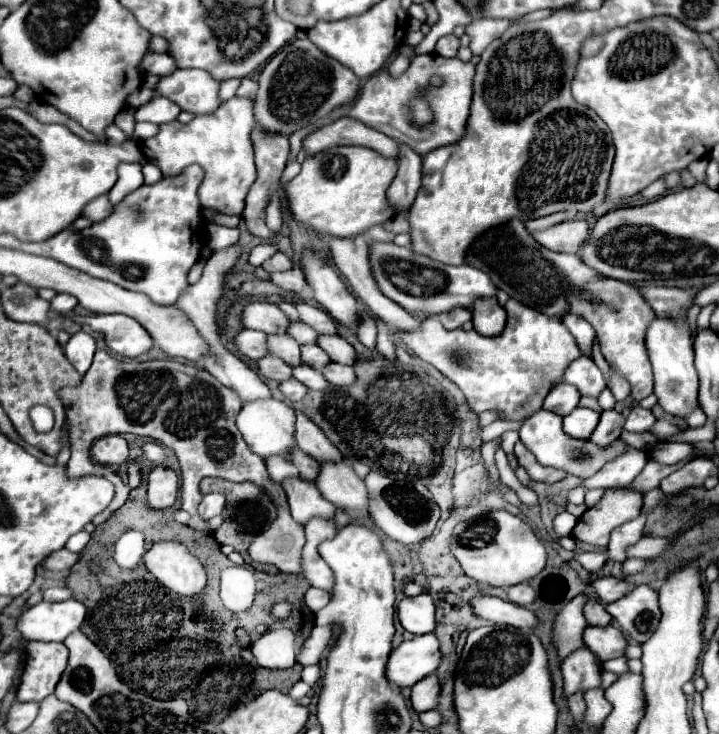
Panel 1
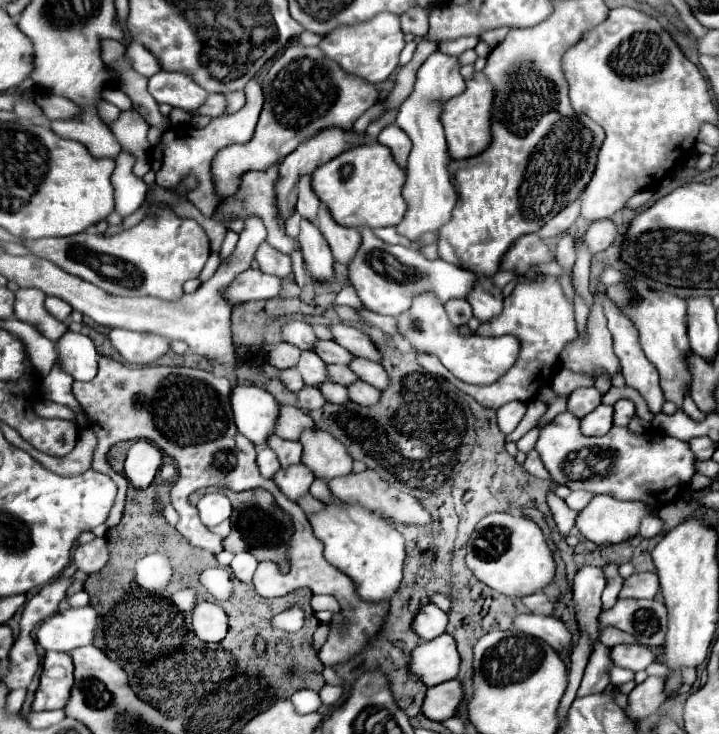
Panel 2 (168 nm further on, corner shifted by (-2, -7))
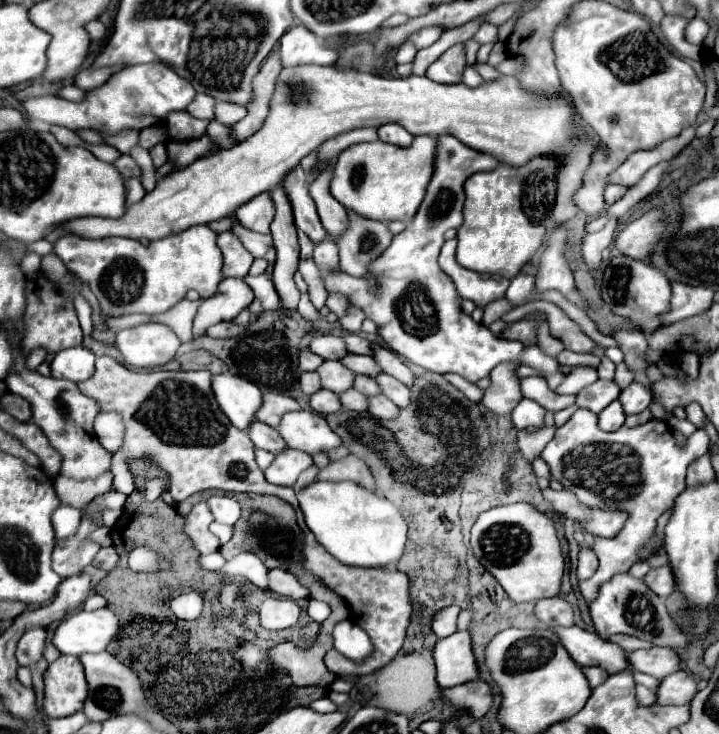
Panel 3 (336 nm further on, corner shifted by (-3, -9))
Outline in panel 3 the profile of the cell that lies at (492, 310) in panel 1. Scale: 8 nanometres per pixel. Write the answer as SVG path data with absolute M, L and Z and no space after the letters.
M457 239L445 241L439 255L439 265L453 279L459 295L463 299L471 299L477 307L483 307L493 299L505 297L509 279L499 275L479 275L475 271L467 271L455 261L455 247L457 247Z

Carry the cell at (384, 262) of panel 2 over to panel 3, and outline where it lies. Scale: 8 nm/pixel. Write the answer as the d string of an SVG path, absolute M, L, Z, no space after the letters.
M349 211L349 227L335 239L335 243L339 247L341 269L355 277L363 277L367 265L391 243L391 231L381 221Z

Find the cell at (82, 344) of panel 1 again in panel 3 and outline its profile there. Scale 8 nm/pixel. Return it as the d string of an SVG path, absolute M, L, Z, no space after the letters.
M83 345L59 351L51 363L51 377L69 379L75 383L89 379L93 371L95 371L95 355Z

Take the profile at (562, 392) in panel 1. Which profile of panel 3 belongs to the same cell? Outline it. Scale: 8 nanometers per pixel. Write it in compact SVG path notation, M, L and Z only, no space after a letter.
M597 379L593 385L585 387L577 395L577 405L583 409L591 409L593 413L601 413L611 401L619 397L621 389L617 387L615 381L603 381Z

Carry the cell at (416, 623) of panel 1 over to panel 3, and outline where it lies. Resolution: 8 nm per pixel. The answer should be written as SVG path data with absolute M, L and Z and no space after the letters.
M451 605L451 607L445 607L441 611L435 613L433 617L433 631L437 637L447 637L447 635L453 635L457 631L457 617L459 617L461 609Z

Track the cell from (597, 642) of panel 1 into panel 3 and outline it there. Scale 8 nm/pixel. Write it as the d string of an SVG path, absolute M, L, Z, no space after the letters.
M651 647L651 649L641 649L635 653L629 653L631 657L631 667L633 671L641 671L647 675L653 675L657 679L665 679L667 675L679 671L679 655L673 649L667 647Z

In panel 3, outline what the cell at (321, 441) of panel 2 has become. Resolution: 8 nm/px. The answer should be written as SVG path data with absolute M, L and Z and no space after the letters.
M287 411L279 423L279 435L293 449L303 449L313 455L317 451L329 453L341 445L339 435L331 431L327 421L315 411Z

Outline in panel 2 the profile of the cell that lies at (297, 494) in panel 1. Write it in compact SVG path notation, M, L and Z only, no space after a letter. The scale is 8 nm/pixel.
M300 463L300 467L288 467L286 471L278 471L274 475L276 485L280 487L280 491L290 499L290 501L298 501L300 497L304 497L314 481L312 471Z

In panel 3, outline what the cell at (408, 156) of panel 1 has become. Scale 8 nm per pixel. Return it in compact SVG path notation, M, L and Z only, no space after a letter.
M387 123L387 125L381 125L377 129L379 133L379 139L385 141L385 143L393 143L393 145L401 145L401 147L407 147L411 145L413 141L413 135L407 133L407 129L403 129L401 125L395 125L395 123Z

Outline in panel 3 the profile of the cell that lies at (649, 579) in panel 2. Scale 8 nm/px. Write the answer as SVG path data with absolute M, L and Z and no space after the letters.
M663 565L657 569L651 569L645 577L647 585L651 587L651 591L655 591L659 597L667 597L669 593L675 591L675 575L671 565Z

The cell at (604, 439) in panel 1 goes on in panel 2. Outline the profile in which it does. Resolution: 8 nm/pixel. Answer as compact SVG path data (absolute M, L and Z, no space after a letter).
M620 399L614 405L614 421L612 421L612 425L614 427L626 427L632 417L634 417L634 403L628 401L628 399Z

